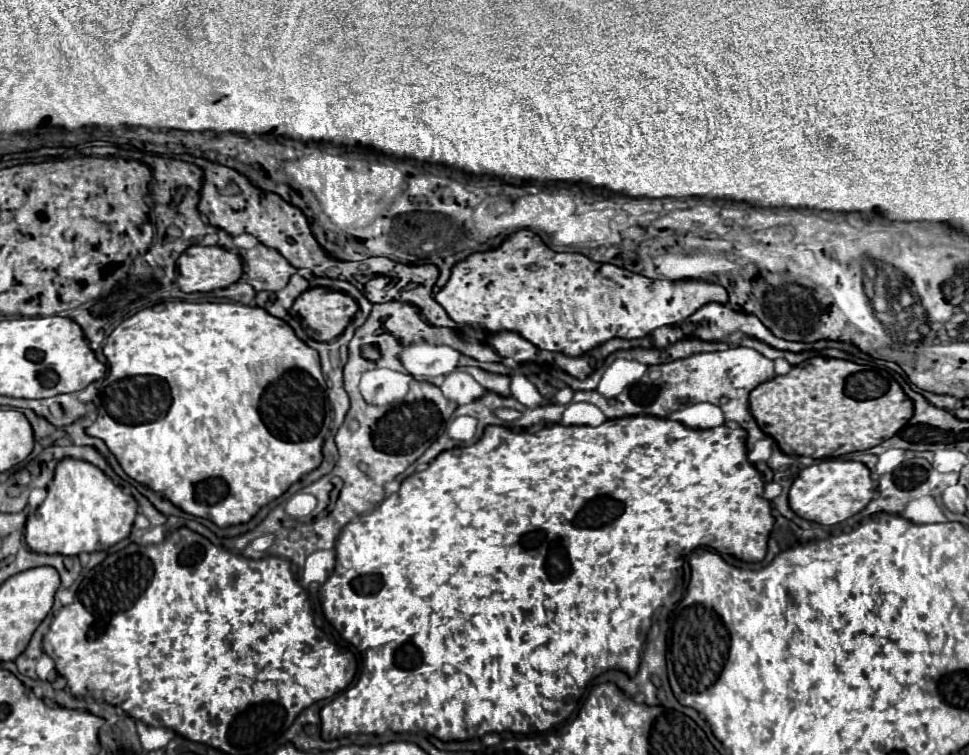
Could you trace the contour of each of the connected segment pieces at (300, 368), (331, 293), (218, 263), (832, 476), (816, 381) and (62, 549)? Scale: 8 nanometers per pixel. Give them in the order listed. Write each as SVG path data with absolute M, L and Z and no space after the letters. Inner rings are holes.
M170 300L156 304L154 308L144 308L134 316L126 318L104 342L104 356L110 364L110 372L100 384L100 412L96 422L86 428L90 436L96 436L106 442L110 452L120 462L122 470L134 478L136 482L152 488L154 492L162 492L172 504L182 508L184 512L206 518L218 524L220 528L248 522L262 506L280 498L294 482L298 482L304 474L312 472L322 462L322 442L328 434L324 424L326 418L326 380L320 370L318 352L306 346L294 330L280 318L268 314L258 306L244 306L238 302L182 302Z
M320 286L302 292L290 310L306 334L320 342L338 338L356 312L358 304L348 294Z
M190 246L178 258L176 284L182 292L210 292L240 280L240 256L222 246Z
M822 460L804 468L790 486L790 508L804 520L832 526L858 514L874 498L874 480L862 462L854 460Z
M814 356L794 366L788 374L776 376L756 386L750 392L750 412L756 418L760 430L772 436L782 452L820 460L838 458L856 450L868 450L892 438L912 418L914 404L892 376L880 374L872 366L856 364L852 360Z
M66 458L56 466L46 500L28 516L26 542L34 552L42 554L78 556L80 552L104 550L130 534L136 512L136 500L124 494L100 468L86 460Z

